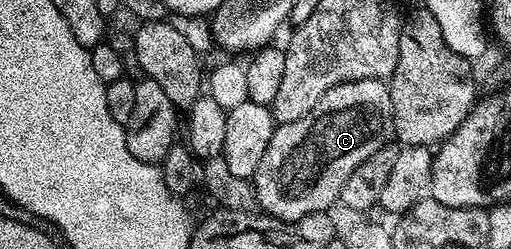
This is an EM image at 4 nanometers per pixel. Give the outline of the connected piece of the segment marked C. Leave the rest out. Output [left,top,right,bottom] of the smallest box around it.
[250,79,394,223]

